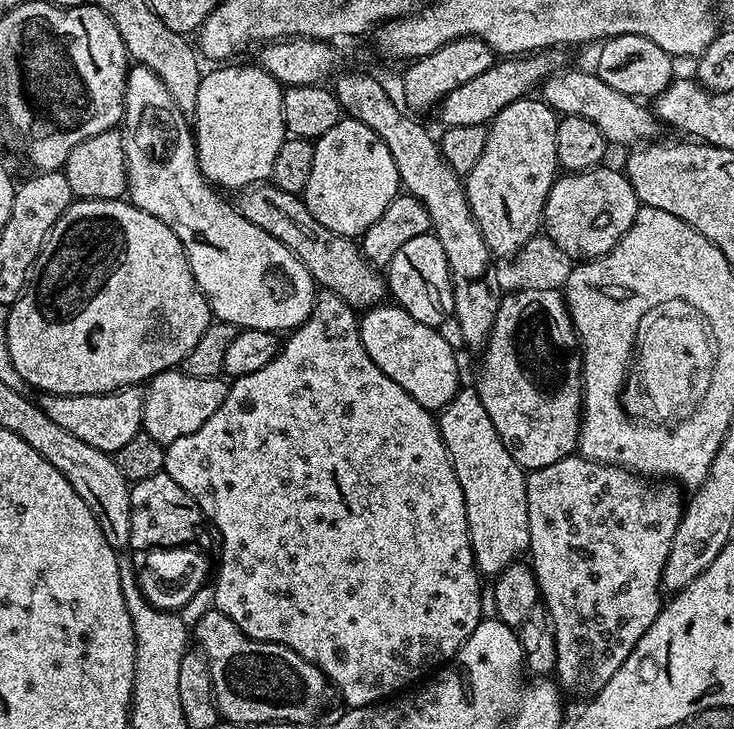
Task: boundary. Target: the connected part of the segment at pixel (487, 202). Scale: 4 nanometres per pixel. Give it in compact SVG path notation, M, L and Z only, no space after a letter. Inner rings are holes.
M540 98L515 100L491 120L487 129L486 150L482 150L474 170L468 172L465 192L472 217L488 248L495 257L510 258L539 233L543 221L546 198L558 175L558 113Z

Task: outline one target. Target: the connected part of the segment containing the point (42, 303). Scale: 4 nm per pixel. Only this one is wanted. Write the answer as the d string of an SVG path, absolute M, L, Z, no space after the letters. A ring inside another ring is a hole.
M124 198L119 200L73 199L72 205L65 210L62 218L54 222L38 254L36 265L33 266L28 277L28 283L24 286L24 293L10 305L7 311L6 342L9 343L10 359L14 370L22 376L29 389L37 388L37 393L40 394L102 394L143 385L160 372L167 372L183 365L186 354L194 350L198 338L206 334L209 324L214 320L212 308L206 302L190 270L186 250L182 242L178 242L178 234L174 234L174 230L166 222L158 222L154 214L146 214L146 210L142 210L137 204Z

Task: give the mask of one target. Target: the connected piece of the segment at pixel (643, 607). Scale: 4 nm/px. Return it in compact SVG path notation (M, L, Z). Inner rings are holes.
M573 454L562 458L558 462L550 462L550 466L533 468L526 476L526 510L528 511L528 525L530 526L530 542L528 552L532 571L536 574L536 581L540 587L540 599L546 609L546 619L552 626L554 634L554 646L556 647L556 670L555 679L559 687L565 693L572 696L584 696L591 698L614 678L618 666L626 662L630 650L638 646L638 638L650 630L654 618L658 618L662 607L662 589L660 579L662 570L666 566L666 558L670 554L670 542L678 530L680 520L684 517L686 507L685 497L680 497L681 489L672 482L649 482L645 477L629 471L626 467L617 464L603 464L596 460L588 460L581 454Z

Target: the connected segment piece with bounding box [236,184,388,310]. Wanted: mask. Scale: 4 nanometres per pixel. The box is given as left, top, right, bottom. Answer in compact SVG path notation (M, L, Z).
M259 184L243 191L236 207L247 221L261 226L276 237L307 268L317 285L325 291L338 294L343 301L357 310L376 307L387 295L387 283L383 275L365 259L359 245L347 236L327 230L305 206L297 194L284 191L273 184Z

